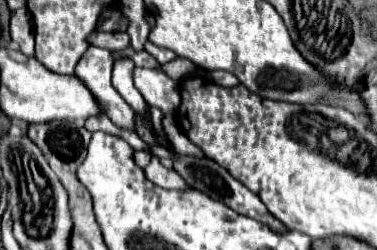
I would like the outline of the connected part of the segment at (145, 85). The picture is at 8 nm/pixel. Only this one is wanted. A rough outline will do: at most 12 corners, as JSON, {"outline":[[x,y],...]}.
{"outline":[[134,71],[134,85],[148,105],[172,115],[179,84],[162,71]]}

